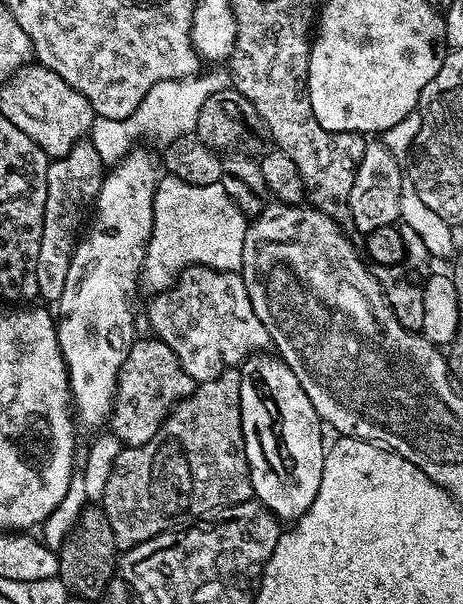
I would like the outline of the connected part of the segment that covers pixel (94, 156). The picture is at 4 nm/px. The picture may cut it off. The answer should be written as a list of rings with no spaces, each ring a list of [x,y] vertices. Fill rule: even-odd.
[[[90,141],[77,143],[71,153],[52,160],[49,164],[43,233],[39,241],[39,261],[35,269],[37,294],[42,300],[46,299],[46,304],[56,304],[63,297],[63,285],[67,285],[67,269],[71,269],[71,257],[83,234],[81,222],[84,219],[86,222],[91,208],[96,204],[97,194],[106,174],[107,166]]]

